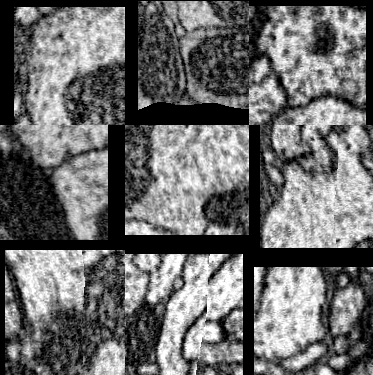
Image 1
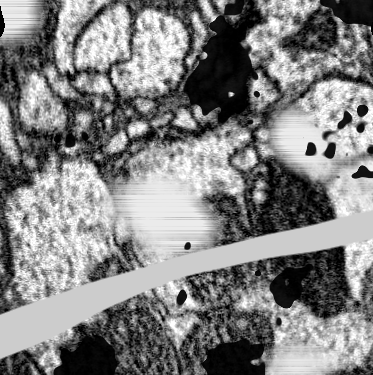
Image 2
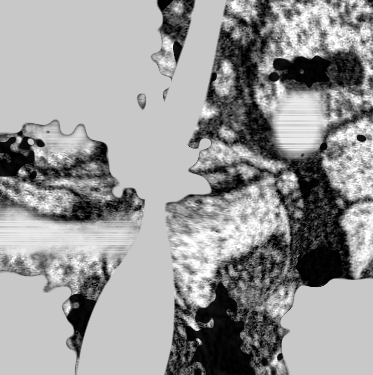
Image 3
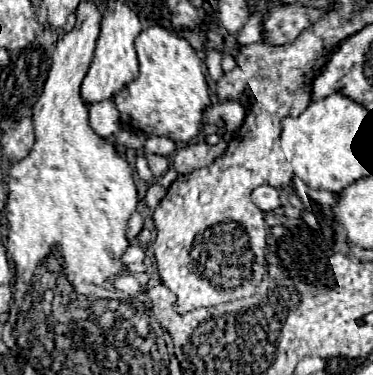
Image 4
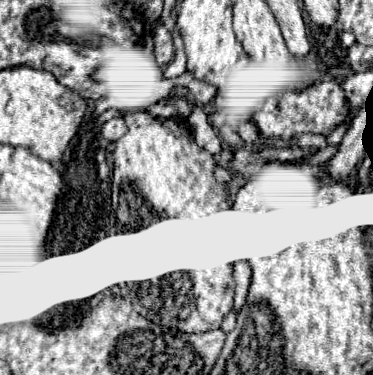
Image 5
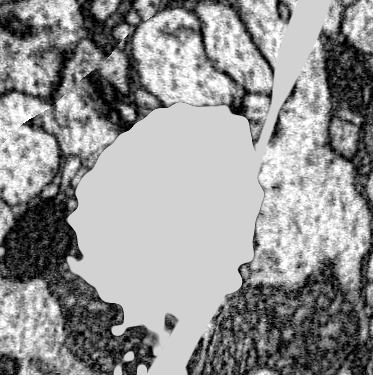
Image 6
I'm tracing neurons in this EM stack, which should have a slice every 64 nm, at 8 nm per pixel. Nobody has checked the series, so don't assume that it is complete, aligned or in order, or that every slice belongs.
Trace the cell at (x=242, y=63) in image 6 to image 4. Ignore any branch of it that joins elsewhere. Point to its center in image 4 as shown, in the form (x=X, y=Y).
(x=116, y=62)

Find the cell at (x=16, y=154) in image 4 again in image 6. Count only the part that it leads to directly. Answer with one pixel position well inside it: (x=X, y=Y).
(x=344, y=137)

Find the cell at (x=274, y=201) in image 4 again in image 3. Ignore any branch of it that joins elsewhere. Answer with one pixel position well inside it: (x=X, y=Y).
(x=288, y=181)

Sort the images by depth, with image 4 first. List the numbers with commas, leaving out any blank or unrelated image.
4, 6, 1, 2, 5, 3

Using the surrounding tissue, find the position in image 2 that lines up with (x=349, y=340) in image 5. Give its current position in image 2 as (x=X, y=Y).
(x=36, y=290)

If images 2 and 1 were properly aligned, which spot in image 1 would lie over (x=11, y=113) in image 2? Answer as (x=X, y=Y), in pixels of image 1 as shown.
(x=264, y=141)

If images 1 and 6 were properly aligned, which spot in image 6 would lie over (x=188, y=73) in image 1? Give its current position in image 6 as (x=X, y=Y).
(x=200, y=361)

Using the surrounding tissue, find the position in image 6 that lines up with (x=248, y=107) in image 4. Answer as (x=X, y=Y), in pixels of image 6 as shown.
(x=93, y=80)

